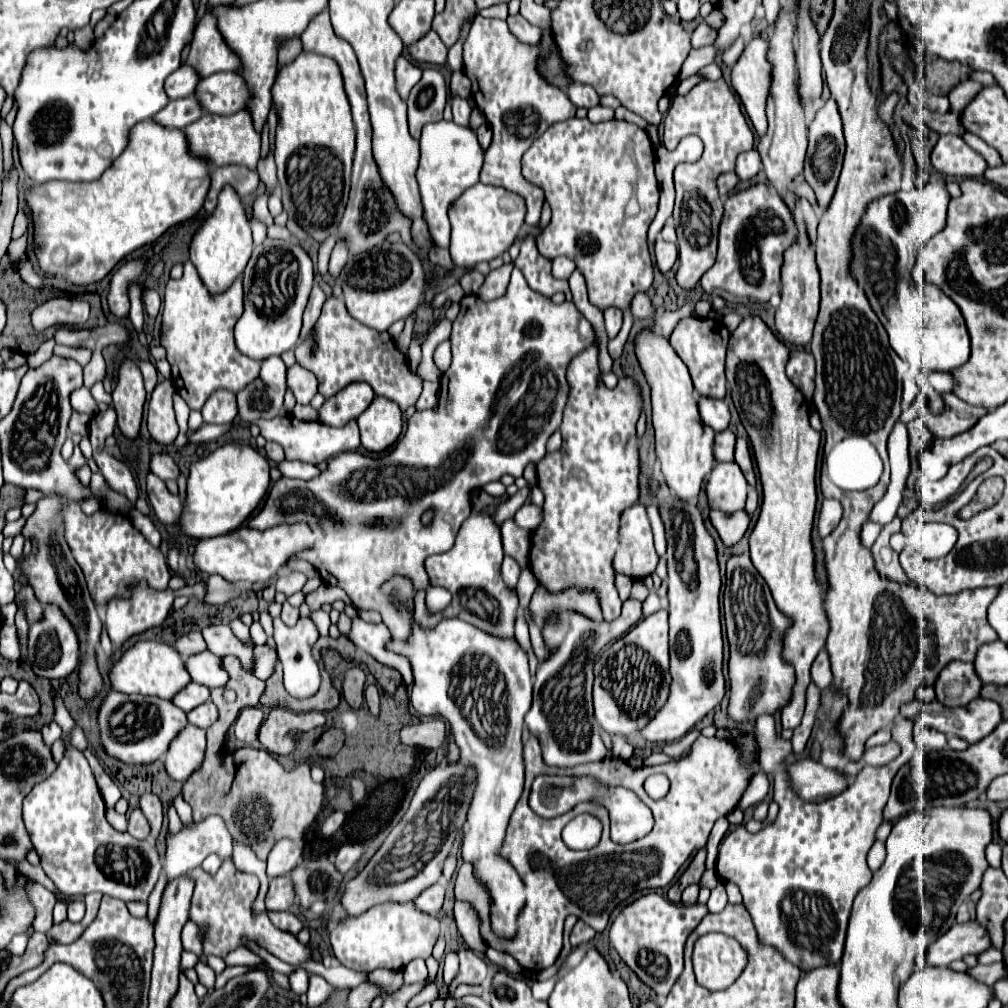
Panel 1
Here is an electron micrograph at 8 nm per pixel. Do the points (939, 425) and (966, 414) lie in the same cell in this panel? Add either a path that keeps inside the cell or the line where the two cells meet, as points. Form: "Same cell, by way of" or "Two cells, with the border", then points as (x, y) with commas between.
Same cell, by way of (958, 424)

